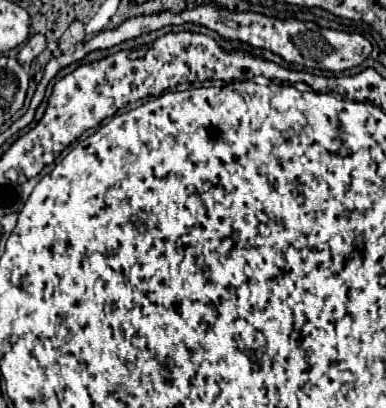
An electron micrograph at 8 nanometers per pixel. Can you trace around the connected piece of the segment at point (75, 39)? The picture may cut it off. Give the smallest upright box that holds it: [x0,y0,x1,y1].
[68,20,86,44]

